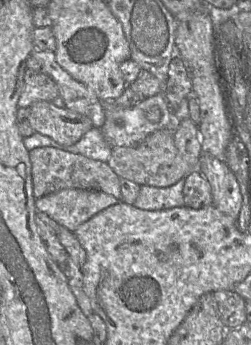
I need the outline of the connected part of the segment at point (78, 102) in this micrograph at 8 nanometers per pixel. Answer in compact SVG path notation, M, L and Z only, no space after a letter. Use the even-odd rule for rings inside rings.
M34 49L31 56L42 66L42 72L48 74L58 85L59 96L66 108L89 117L96 128L101 128L105 122L103 104L94 91L85 84L74 79L56 60L54 51Z

